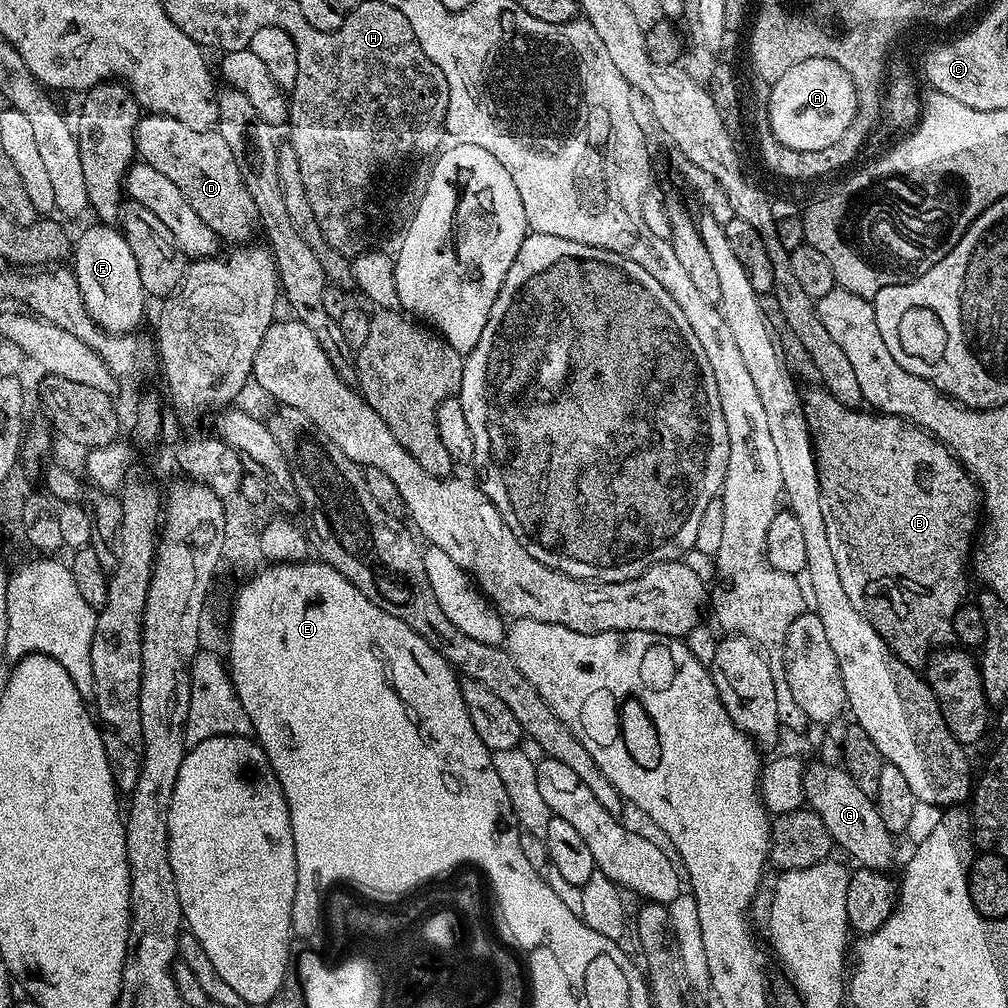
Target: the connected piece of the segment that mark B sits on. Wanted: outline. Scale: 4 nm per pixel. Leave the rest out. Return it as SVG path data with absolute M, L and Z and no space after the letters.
M816 386L813 392L805 391L804 413L808 419L808 428L814 434L816 465L818 466L818 482L822 494L822 514L826 518L826 534L830 537L830 550L834 550L834 562L838 562L838 574L842 577L842 586L854 602L854 610L878 630L881 638L888 643L890 650L902 662L911 668L919 669L927 665L934 650L943 649L953 643L952 619L954 614L965 603L964 591L968 588L968 576L964 567L969 567L970 557L974 552L974 537L982 520L982 493L967 468L957 460L956 455L941 440L925 432L924 429L911 424L897 416L869 414L864 410L853 410L836 396L825 392L823 387Z

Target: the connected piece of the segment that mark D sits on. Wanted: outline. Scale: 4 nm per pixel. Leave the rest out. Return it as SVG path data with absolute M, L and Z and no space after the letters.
M157 112L144 114L136 123L136 151L143 163L154 166L154 170L166 174L166 178L170 178L170 182L174 182L174 186L178 186L178 190L186 194L186 202L194 206L194 214L198 214L198 218L202 218L202 222L206 222L206 226L210 226L210 230L214 230L214 234L219 236L221 241L248 242L255 232L257 234L259 216L254 198L250 196L250 190L242 180L238 161L234 159L226 138L222 138L218 130L203 132L186 126L186 122L178 122L178 118L170 118Z

